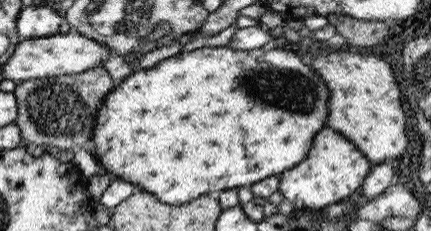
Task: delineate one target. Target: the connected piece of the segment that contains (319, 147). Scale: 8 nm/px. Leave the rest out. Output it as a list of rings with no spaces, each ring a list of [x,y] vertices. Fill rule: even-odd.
[[[319,130],[319,134],[311,143],[310,152],[299,165],[279,174],[277,186],[282,198],[300,210],[322,209],[327,205],[339,203],[343,198],[349,198],[353,192],[359,190],[363,178],[371,168],[360,150],[333,130]]]

